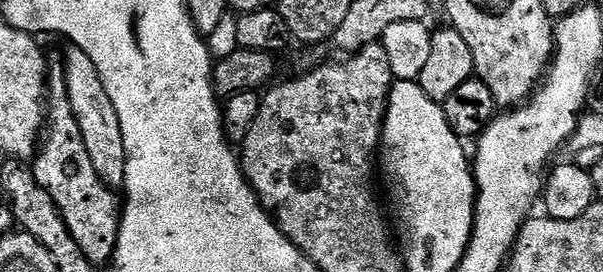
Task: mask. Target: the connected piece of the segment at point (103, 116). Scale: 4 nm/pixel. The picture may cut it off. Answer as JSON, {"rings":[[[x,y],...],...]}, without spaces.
{"rings":[[[68,45],[67,59],[61,62],[67,87],[69,88],[69,104],[73,104],[73,116],[81,128],[81,140],[85,140],[85,152],[89,152],[89,160],[93,160],[93,168],[97,168],[97,176],[107,186],[122,187],[125,180],[125,140],[121,136],[121,120],[117,120],[117,108],[113,108],[113,100],[109,100],[109,92],[105,92],[105,84],[101,84],[101,75],[93,65],[93,60],[81,52],[81,48]]]}

